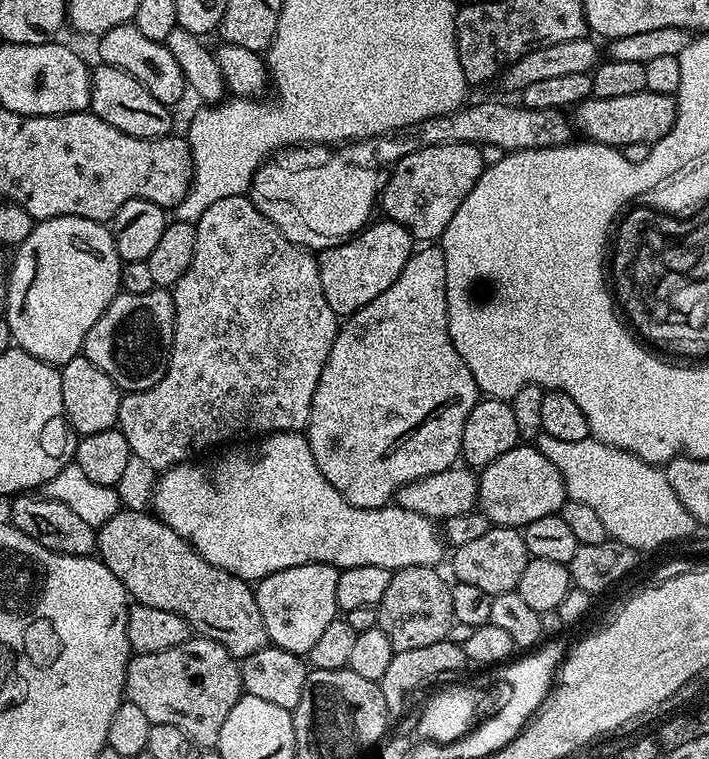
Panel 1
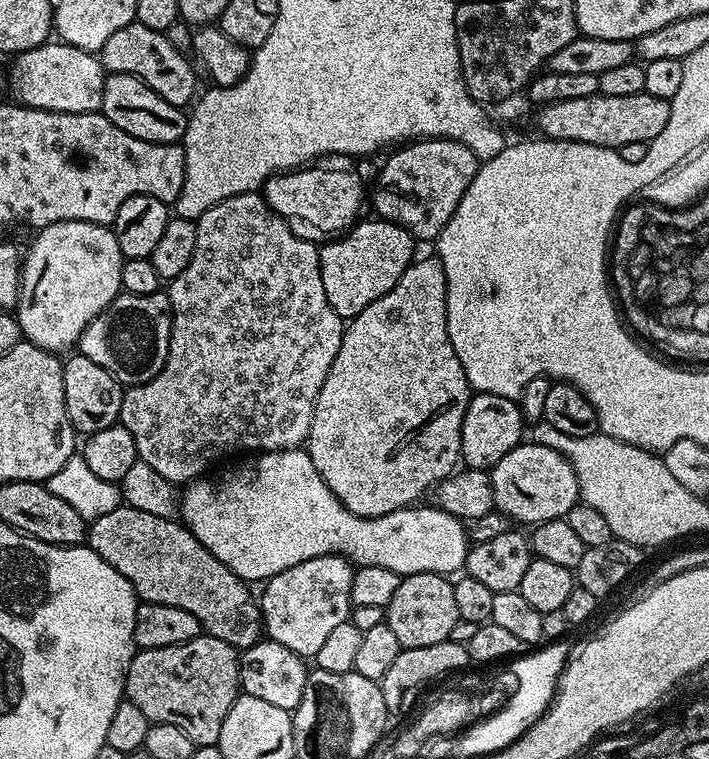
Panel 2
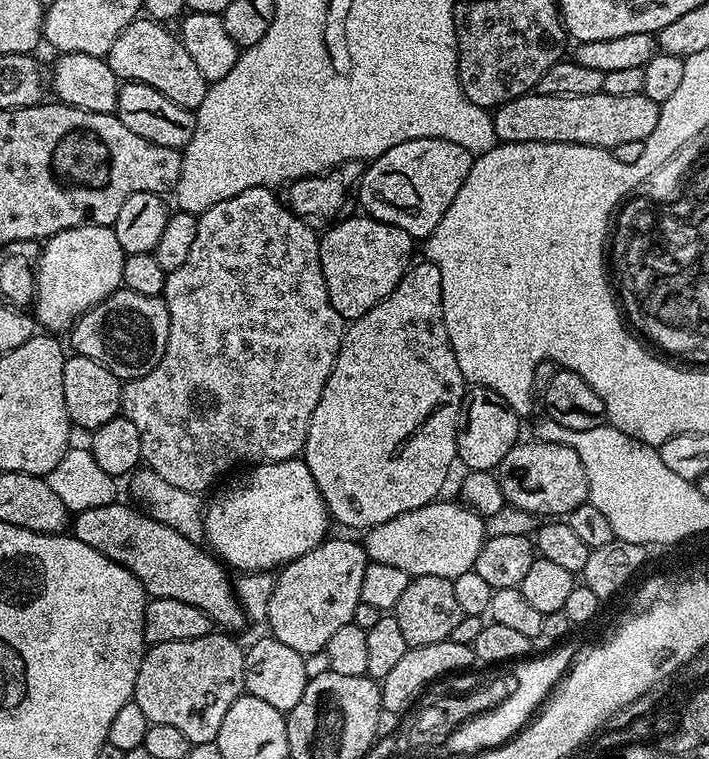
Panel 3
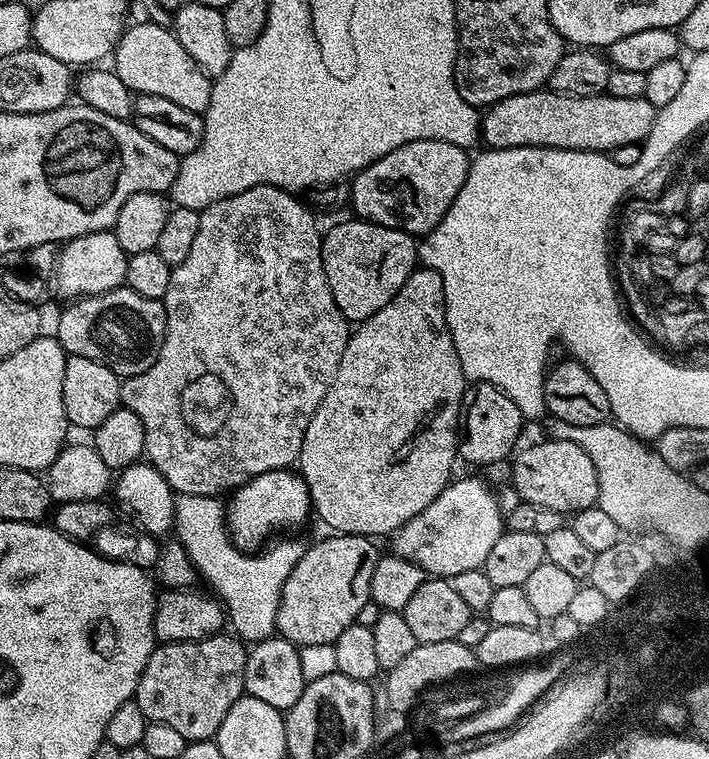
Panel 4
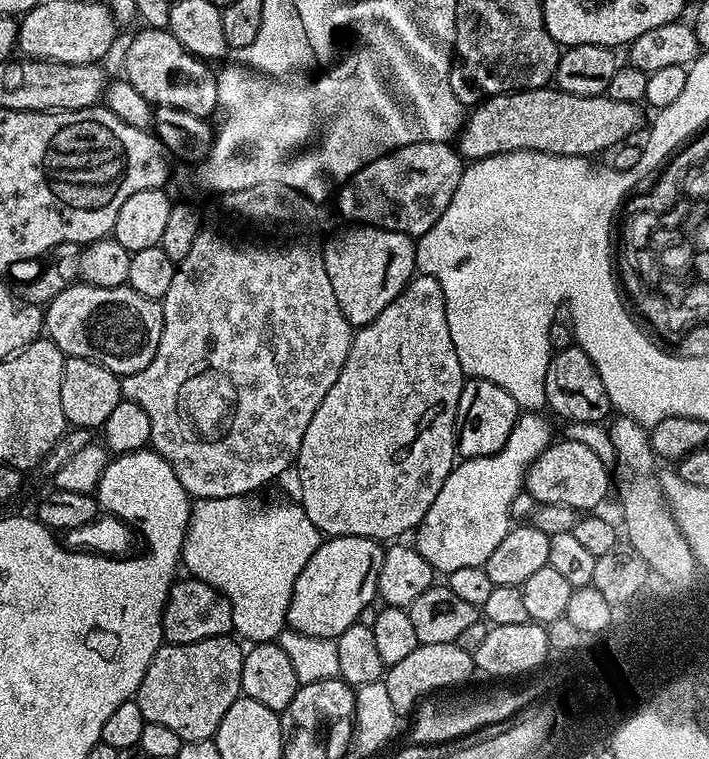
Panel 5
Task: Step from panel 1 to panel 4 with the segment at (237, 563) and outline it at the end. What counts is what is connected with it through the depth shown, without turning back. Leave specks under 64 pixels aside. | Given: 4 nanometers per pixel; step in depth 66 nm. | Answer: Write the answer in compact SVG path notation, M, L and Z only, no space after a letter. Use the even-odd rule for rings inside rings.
M287 468L258 474L241 488L235 489L230 499L232 501L227 501L226 504L228 532L236 547L245 550L259 549L269 537L276 534L271 532L276 532L279 528L292 528L295 524L302 523L312 512L312 499L306 482L299 471ZM464 476L453 479L448 487L422 510L422 514L414 514L410 522L406 522L391 537L391 551L395 555L406 558L410 562L417 564L429 577L451 578L454 574L462 574L462 570L474 570L483 568L486 562L486 554L498 542L498 538L506 530L506 520L500 513L500 502L497 493L488 489L488 484L484 480L479 480L476 476Z

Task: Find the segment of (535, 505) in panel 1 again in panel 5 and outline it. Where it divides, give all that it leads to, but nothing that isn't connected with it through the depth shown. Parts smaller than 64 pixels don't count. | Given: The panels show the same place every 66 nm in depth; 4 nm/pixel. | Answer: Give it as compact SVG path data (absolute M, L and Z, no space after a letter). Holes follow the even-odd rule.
M567 438L559 440L549 444L546 451L540 454L528 467L528 473L524 476L524 488L533 497L536 504L559 502L562 506L576 509L577 513L580 514L588 514L599 509L596 507L603 502L608 494L608 474L610 478L610 470L604 466L601 453L590 450L590 446L586 446L582 442L574 442Z

